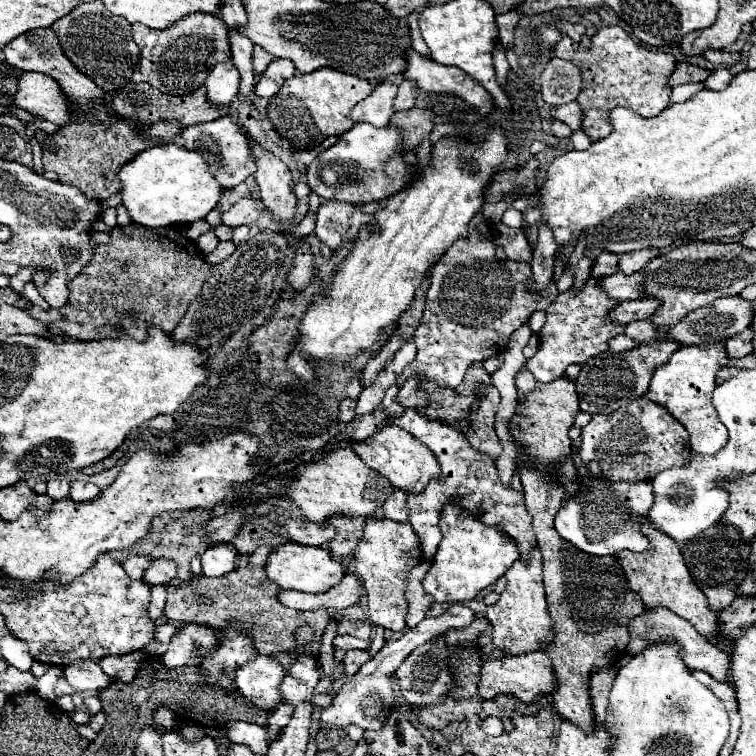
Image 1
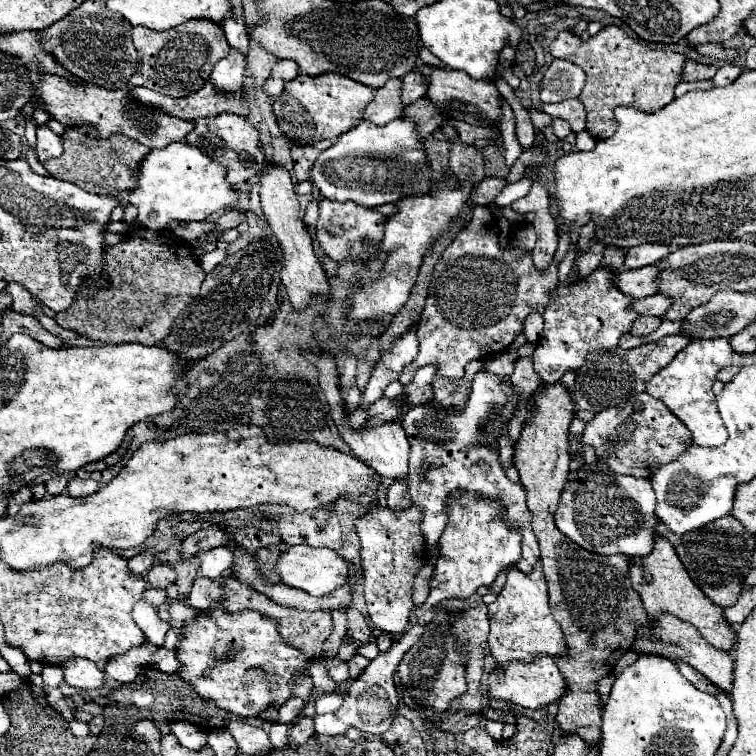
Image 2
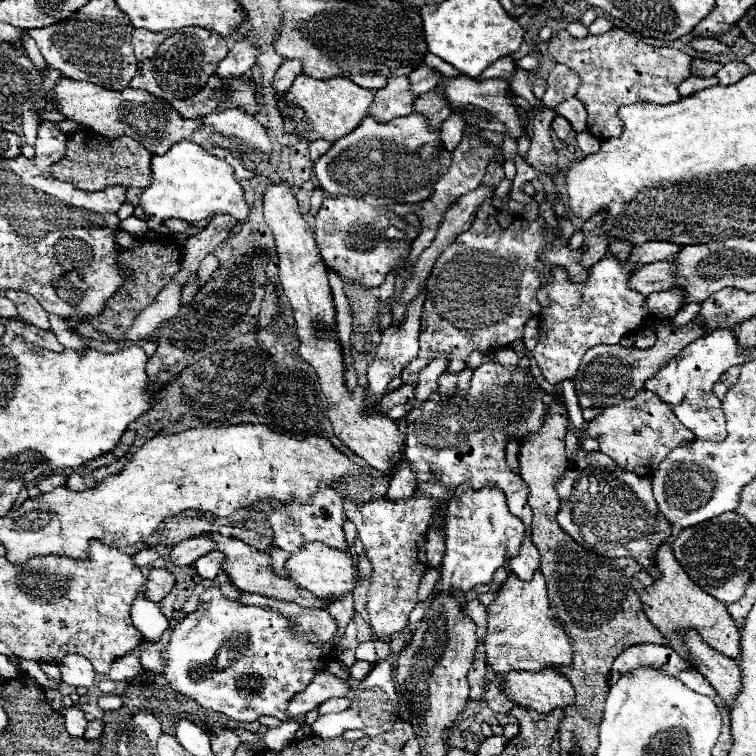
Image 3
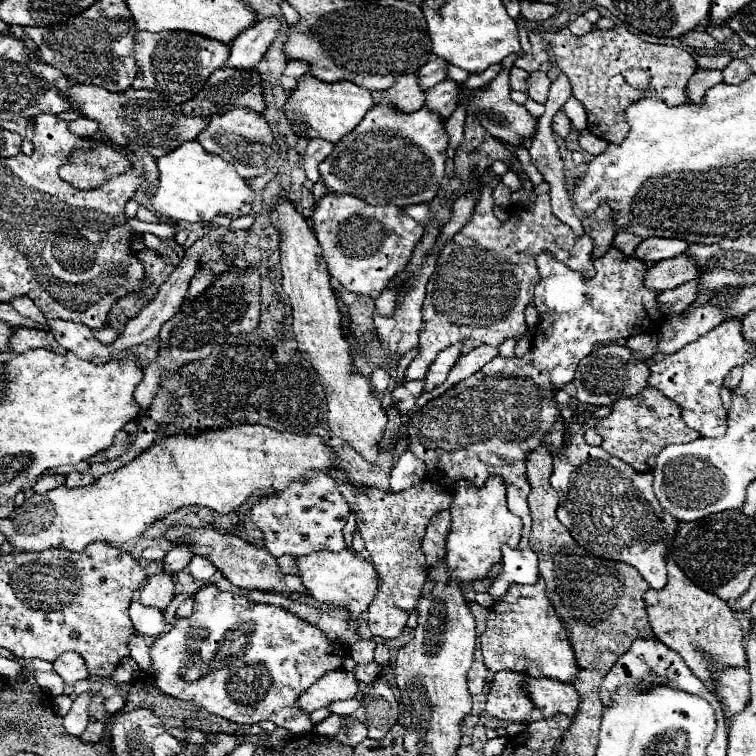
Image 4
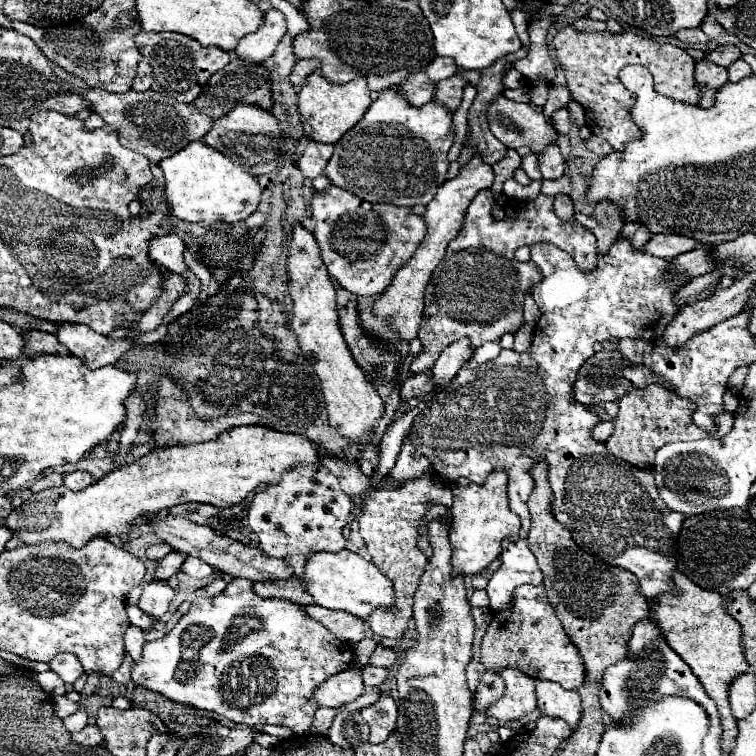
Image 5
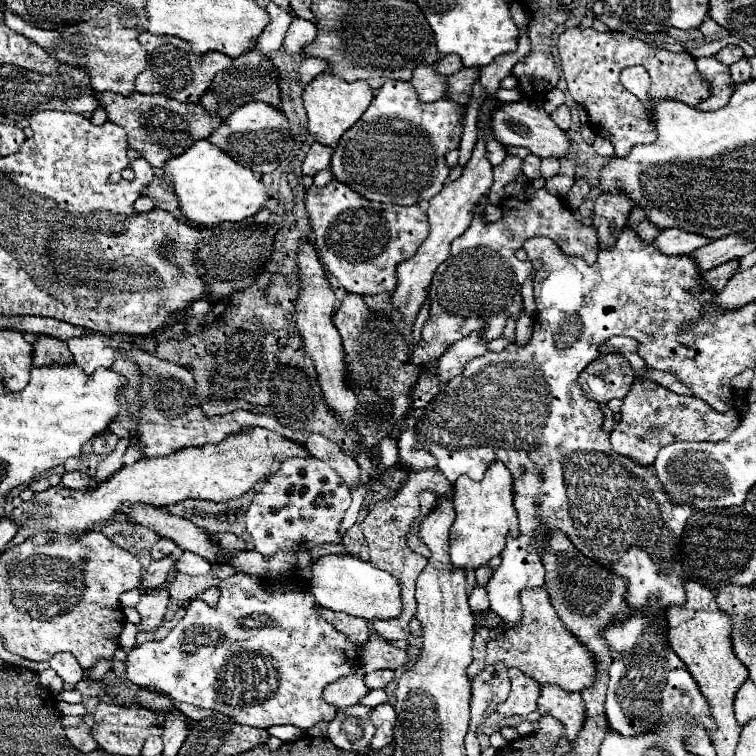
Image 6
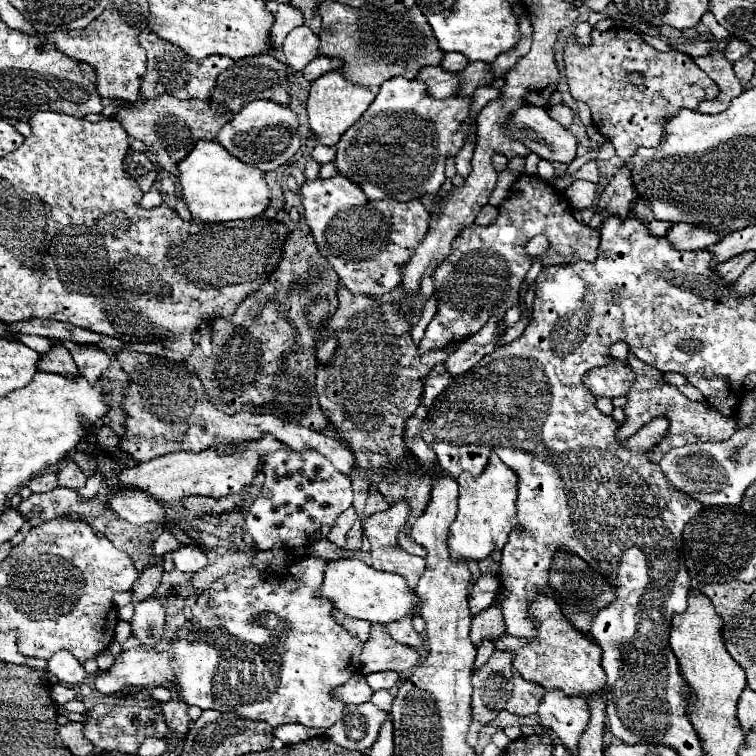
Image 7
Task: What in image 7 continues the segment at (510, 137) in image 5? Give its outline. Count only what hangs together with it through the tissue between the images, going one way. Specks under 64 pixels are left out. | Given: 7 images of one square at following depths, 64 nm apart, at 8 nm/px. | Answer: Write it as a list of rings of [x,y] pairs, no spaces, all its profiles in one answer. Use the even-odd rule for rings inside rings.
[[[524,106],[516,110],[510,116],[508,130],[542,160],[570,164],[576,158],[578,140],[570,130],[552,120],[544,108]]]

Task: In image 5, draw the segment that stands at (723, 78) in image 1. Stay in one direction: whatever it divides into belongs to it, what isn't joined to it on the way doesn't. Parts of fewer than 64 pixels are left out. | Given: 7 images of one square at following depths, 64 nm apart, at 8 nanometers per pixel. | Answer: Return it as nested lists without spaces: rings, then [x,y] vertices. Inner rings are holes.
[[[740,58],[740,60],[736,60],[736,62],[728,68],[728,74],[730,74],[730,82],[740,82],[742,78],[750,76],[752,72],[750,72],[750,66]]]

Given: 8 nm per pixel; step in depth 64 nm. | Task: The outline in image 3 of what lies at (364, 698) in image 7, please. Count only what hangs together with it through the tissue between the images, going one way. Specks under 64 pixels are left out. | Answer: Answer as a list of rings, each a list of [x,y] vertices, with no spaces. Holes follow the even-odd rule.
[[[330,670],[316,672],[312,684],[304,692],[292,698],[292,704],[288,704],[288,710],[296,712],[296,716],[302,716],[302,714],[308,714],[310,710],[316,710],[320,704],[324,704],[324,700],[348,696],[350,690],[352,690],[350,680],[334,676]]]

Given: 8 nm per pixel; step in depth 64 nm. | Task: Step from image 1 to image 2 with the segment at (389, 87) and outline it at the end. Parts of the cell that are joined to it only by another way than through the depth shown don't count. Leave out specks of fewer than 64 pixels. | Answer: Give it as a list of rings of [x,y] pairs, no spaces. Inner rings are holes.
[[[400,78],[388,80],[380,90],[374,90],[374,98],[366,106],[364,118],[378,126],[384,126],[390,120],[404,116],[404,104],[400,96],[402,96],[402,80]]]

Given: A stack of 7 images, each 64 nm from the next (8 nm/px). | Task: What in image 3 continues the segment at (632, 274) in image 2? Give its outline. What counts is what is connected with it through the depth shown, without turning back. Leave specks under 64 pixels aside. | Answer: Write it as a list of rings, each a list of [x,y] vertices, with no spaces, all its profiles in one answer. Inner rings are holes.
[[[652,262],[644,264],[638,272],[634,272],[632,288],[636,288],[640,294],[650,296],[652,292],[662,292],[674,286],[676,282],[676,266],[674,262]]]

